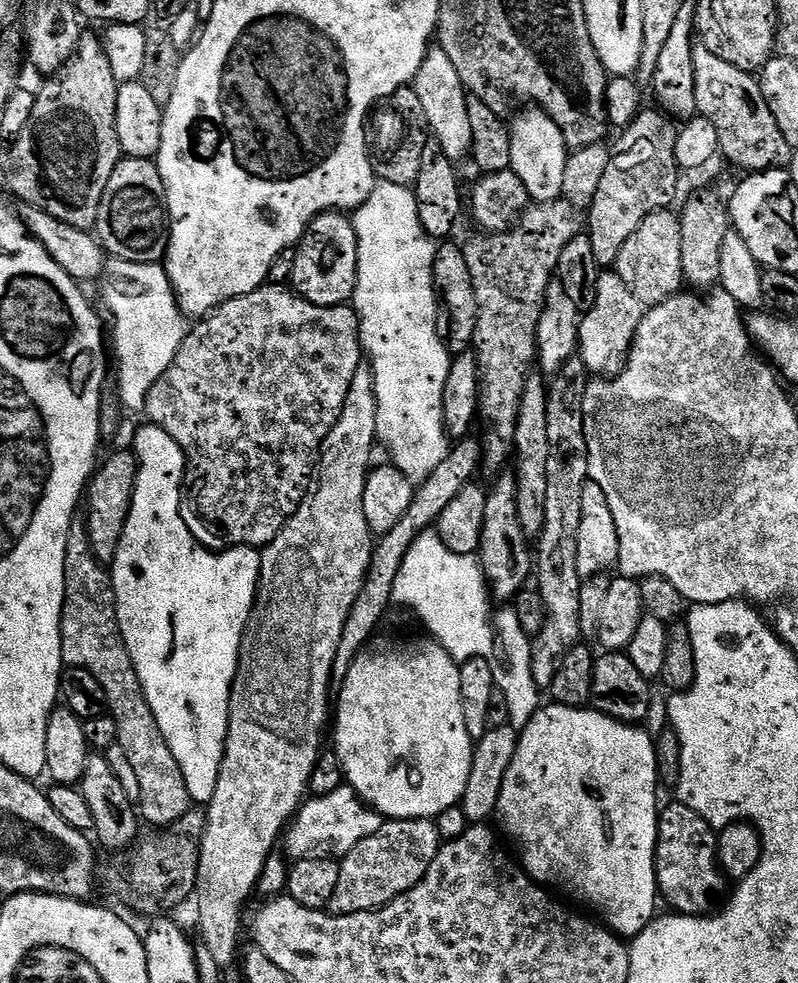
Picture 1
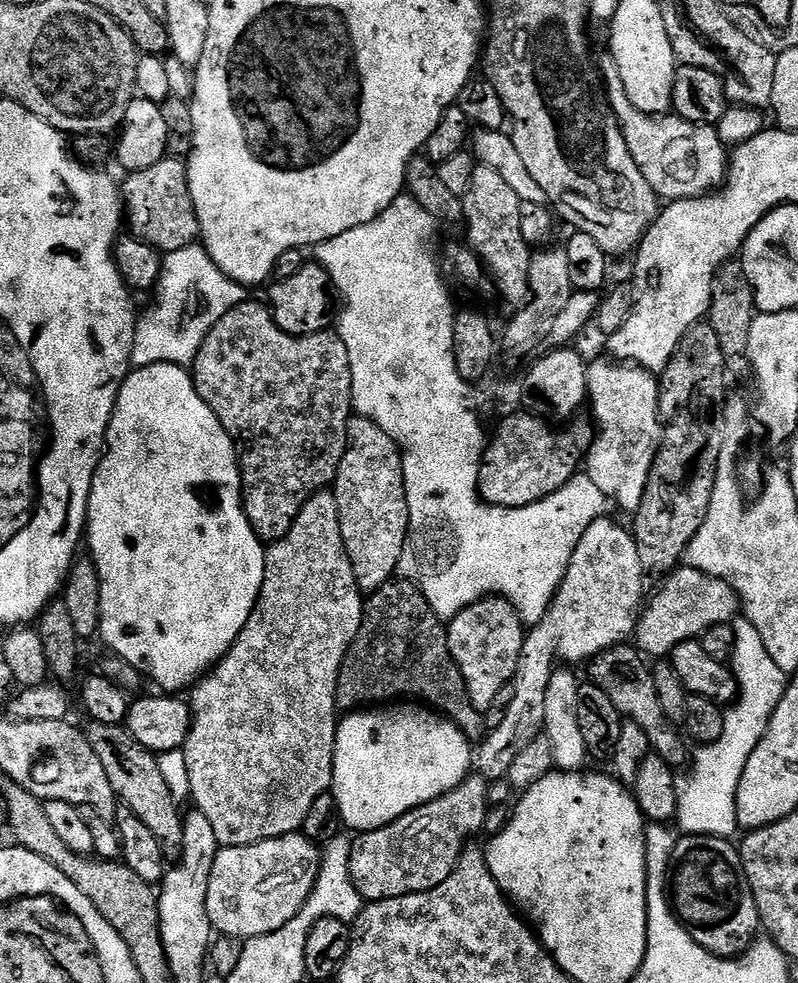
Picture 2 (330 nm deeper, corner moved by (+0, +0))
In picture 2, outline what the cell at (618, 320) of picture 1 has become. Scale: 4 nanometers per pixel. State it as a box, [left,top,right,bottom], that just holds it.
[586,359,660,514]

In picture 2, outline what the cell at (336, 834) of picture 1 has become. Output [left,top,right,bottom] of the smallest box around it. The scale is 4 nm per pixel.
[206,834,322,942]

